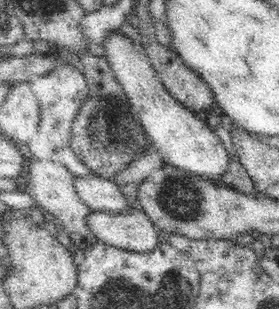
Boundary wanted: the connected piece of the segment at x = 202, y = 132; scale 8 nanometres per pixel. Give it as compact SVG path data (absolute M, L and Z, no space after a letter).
M118 31L108 35L102 44L103 58L111 65L116 80L123 86L126 100L131 103L132 115L140 121L155 153L162 154L162 158L168 160L168 165L172 167L202 174L202 179L218 180L229 167L228 152L224 150L222 141L212 127L168 93L140 41L134 41Z

